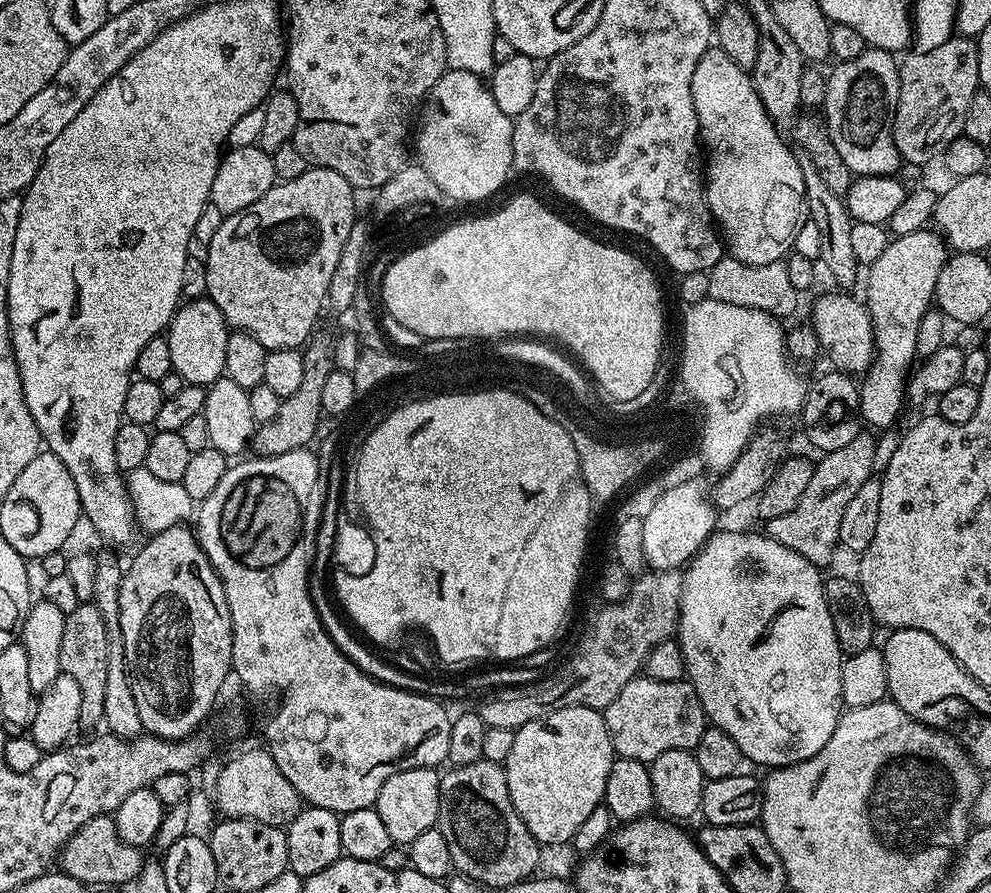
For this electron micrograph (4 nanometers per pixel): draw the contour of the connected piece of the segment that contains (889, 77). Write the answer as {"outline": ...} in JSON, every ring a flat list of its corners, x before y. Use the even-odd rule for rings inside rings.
{"outline":[[868,46,862,54,858,54,858,58,841,60,835,66,837,68,832,73,827,73,826,98,822,105,822,120,827,124,830,138,842,154,850,172,856,176,893,175,897,171,895,168,902,164,892,137,892,119,895,116,895,106,899,102,900,65,897,57,884,48]]}

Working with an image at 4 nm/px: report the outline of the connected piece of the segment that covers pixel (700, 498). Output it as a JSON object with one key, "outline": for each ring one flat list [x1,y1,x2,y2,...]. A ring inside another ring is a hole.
{"outline":[[697,481,667,489,642,519,642,550,645,565,654,572,675,572,683,569,696,551,717,531,718,509,709,493,699,488]]}

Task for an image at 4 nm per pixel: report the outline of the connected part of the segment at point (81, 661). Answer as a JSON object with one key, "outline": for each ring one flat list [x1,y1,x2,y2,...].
{"outline":[[82,602,74,611,67,613,62,626,62,662,61,673,69,675,78,682,81,694,81,712,79,727,92,728,104,719,106,702,107,672,107,620,91,602]]}

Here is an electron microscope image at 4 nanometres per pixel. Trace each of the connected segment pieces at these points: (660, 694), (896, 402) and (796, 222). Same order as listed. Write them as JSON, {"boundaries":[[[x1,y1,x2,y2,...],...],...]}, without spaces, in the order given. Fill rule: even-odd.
{"boundaries":[[[647,674,622,686,618,698,602,712,606,730,610,734,613,753,625,760,650,762,666,750,695,749,706,727,704,707,687,679,674,682,652,680]],[[931,227,923,228,922,230,914,230,914,234,902,234,895,238,889,239,888,245,882,254,878,255,876,261,867,265,866,272,868,272,868,300,866,299,866,307,870,318,872,319,872,342,874,345,874,355,872,358,872,365,868,367,867,372,863,373,862,379,859,381,858,387,860,390,860,415,865,425,876,428,888,428,896,420,896,415,900,412,900,399,903,401,906,396,906,389,910,379,910,373,913,371,914,363,917,359,916,343,918,342,918,326,922,322,924,315,933,307,934,297,936,295,936,283,938,282,938,274,942,274,942,266,947,262,950,255,950,249,944,242,944,237,939,232,933,230]],[[718,46,709,47,708,51,702,54,702,58,698,58,698,66,694,66,692,97,694,98,694,110,696,111,698,126,700,127,700,139,706,149,706,187,704,197,708,200,708,208,712,212,712,219,718,225,731,255,744,263,750,264,768,264,775,260,783,261,788,253,793,251,796,242,796,230,800,227,802,217,806,212,804,179,802,178,802,170,800,169,797,153,795,152,794,154,788,149,787,142,780,137,783,136,781,129,777,128,774,121,766,114,766,110,762,106,762,98,758,98,758,90,754,90,754,82,751,75,745,69,740,68,738,62,734,62,734,58,727,56]]]}

